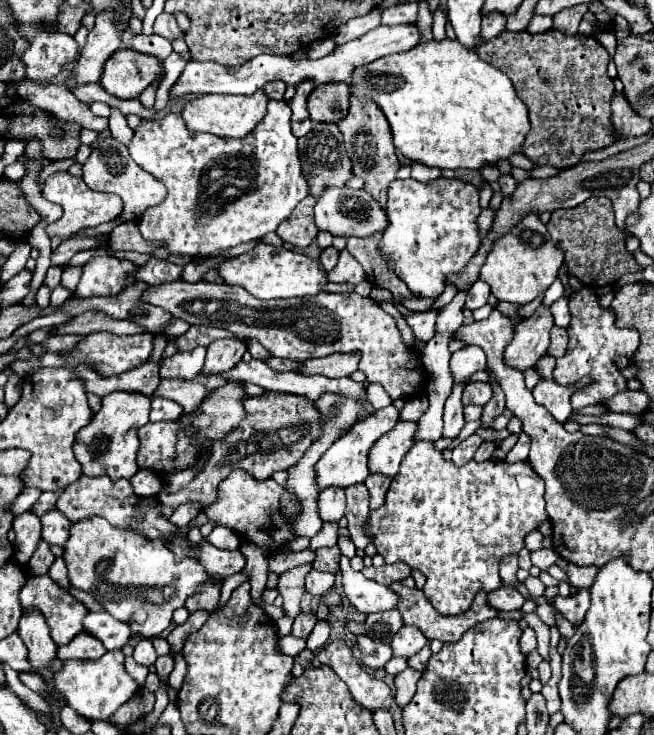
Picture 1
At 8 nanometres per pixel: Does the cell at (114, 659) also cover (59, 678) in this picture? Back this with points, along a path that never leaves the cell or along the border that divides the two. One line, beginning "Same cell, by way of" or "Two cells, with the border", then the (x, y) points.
Same cell, by way of (88, 677)

